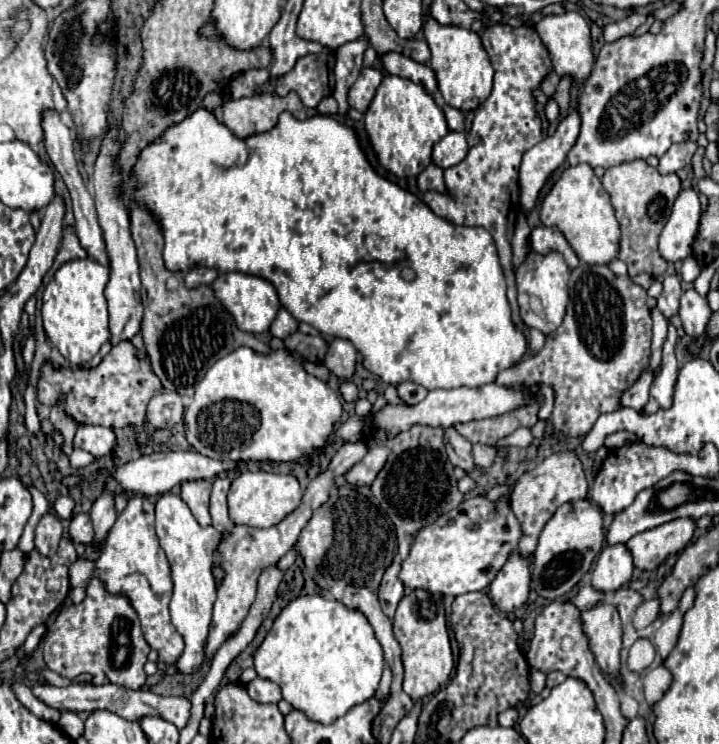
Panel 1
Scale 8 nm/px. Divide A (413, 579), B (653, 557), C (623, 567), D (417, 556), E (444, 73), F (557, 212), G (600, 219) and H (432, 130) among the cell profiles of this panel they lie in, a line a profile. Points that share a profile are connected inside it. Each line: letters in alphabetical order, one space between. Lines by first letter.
A D
B
C
E
F G
H

